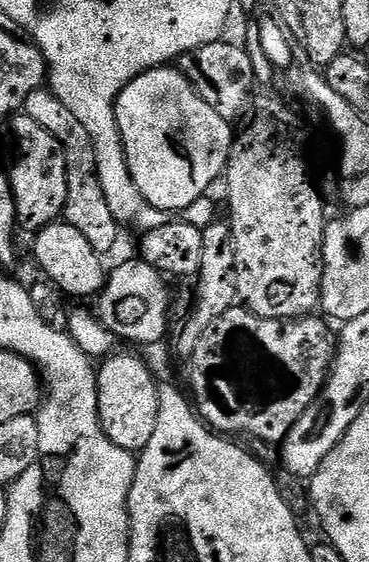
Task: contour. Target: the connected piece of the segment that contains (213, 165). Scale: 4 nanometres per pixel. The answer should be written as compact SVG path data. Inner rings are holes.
M169 64L157 66L154 70L143 72L135 80L131 80L123 88L121 95L117 97L117 104L115 107L115 130L116 133L121 135L121 143L125 149L125 155L127 156L127 168L131 172L133 183L139 188L139 192L143 192L143 196L156 210L164 210L166 212L188 210L191 204L195 204L195 200L204 198L210 193L209 189L212 188L213 181L215 181L216 178L218 181L218 179L224 175L229 164L229 151L233 149L233 139L235 137L235 130L232 130L229 126L232 126L230 119L219 116L219 112L215 112L215 108L211 108L211 104L207 104L207 100L203 100L197 95L195 88L187 80L187 76L183 76L180 69L174 68Z

